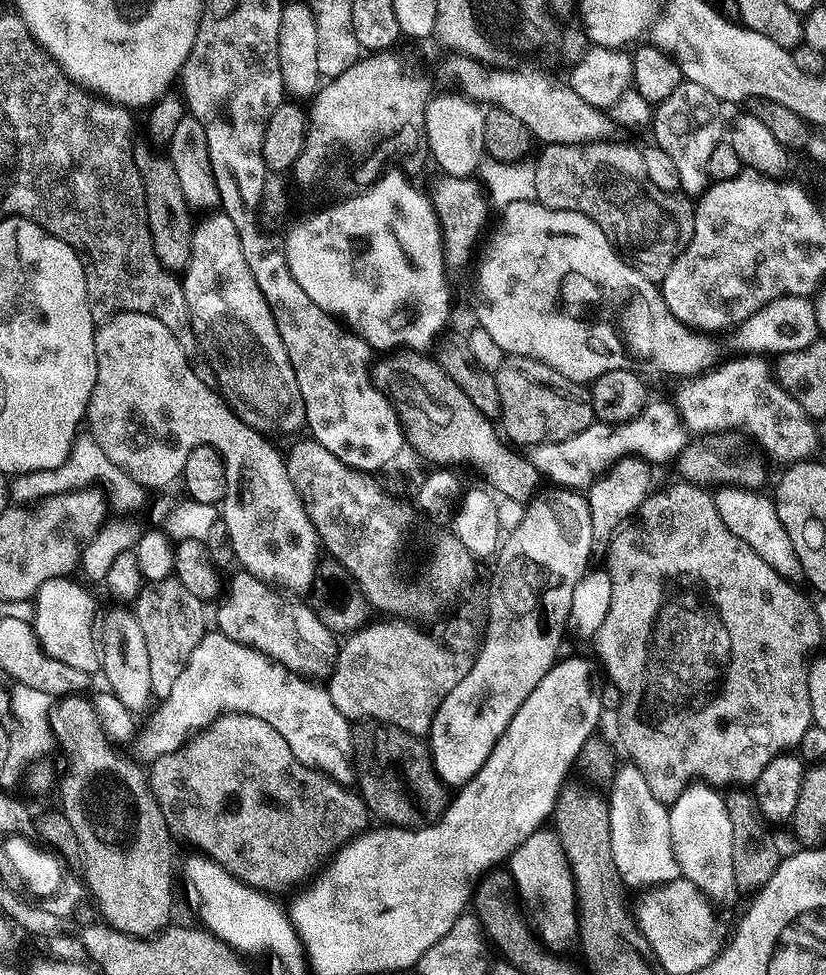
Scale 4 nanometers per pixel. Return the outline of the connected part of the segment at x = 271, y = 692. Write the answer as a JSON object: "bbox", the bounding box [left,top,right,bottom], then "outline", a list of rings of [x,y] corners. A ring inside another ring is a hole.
{"bbox":[155,630,356,786],"outline":[[[208,630],[194,646],[194,654],[188,656],[186,670],[178,674],[170,694],[164,697],[168,704],[161,699],[155,709],[168,712],[168,748],[172,751],[222,713],[245,712],[270,722],[286,738],[286,746],[294,750],[298,762],[348,786],[356,778],[351,754],[353,725],[338,712],[327,687],[316,684],[250,646],[226,638],[219,630]]]}

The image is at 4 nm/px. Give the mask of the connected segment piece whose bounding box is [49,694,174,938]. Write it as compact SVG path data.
M82 694L61 696L49 716L59 751L68 755L68 769L58 780L64 817L78 834L78 846L88 892L101 912L103 923L131 936L151 938L169 927L172 916L172 844L174 837L148 785L145 769L135 759L115 752L98 722L91 701Z

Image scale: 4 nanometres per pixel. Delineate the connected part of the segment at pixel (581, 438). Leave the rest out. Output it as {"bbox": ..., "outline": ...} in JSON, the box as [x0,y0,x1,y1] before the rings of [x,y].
{"bbox":[526,402,682,490],"outline":[[[649,402],[642,414],[630,422],[615,426],[593,422],[586,430],[565,440],[531,445],[526,457],[544,480],[553,480],[556,486],[564,490],[586,490],[595,482],[597,474],[607,472],[612,465],[627,456],[639,456],[653,466],[664,464],[667,460],[675,461],[682,450],[680,432],[680,414],[671,403]]]}

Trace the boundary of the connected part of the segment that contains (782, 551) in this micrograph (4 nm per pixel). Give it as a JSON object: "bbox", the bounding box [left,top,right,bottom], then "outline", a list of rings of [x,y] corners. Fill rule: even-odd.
{"bbox":[712,486,803,581],"outline":[[[720,486],[715,489],[712,501],[714,506],[718,506],[722,522],[726,522],[726,530],[742,538],[746,546],[750,546],[750,550],[770,566],[770,570],[777,572],[783,580],[803,581],[802,562],[798,562],[794,542],[790,542],[790,534],[786,534],[786,526],[782,526],[782,518],[778,518],[773,497],[762,493],[747,486]]]}

